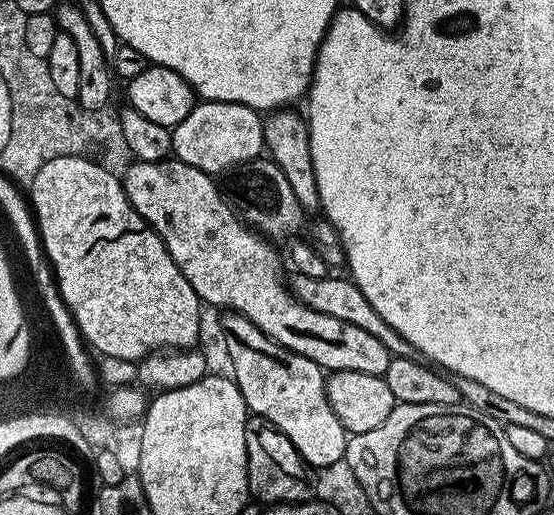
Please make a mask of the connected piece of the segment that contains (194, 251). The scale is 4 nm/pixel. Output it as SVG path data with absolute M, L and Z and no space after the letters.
M168 157L161 161L149 161L148 163L135 161L132 164L127 172L122 172L121 182L133 209L137 209L137 213L141 213L143 220L163 238L165 249L169 249L169 257L173 257L173 261L177 265L177 269L181 269L185 281L189 281L189 285L193 285L193 293L197 293L197 297L206 306L208 303L211 307L224 307L222 309L224 312L244 315L249 321L253 321L253 325L257 325L257 329L261 329L261 333L265 333L270 339L277 341L277 345L281 345L301 357L309 357L309 361L313 361L318 367L322 367L324 372L356 371L357 373L369 373L370 375L384 375L387 372L393 356L390 351L385 349L385 345L381 345L381 341L377 341L377 337L373 337L373 333L365 333L365 329L357 329L357 325L349 325L349 321L337 321L337 317L325 317L325 313L317 313L317 309L309 309L309 305L295 299L285 282L285 275L283 279L283 263L279 260L278 253L275 252L276 244L268 241L260 232L252 229L244 222L239 212L231 206L226 194L221 190L220 184L219 187L215 184L216 180L212 176L206 175L201 169L193 169L193 165L185 165L185 161L174 157Z

